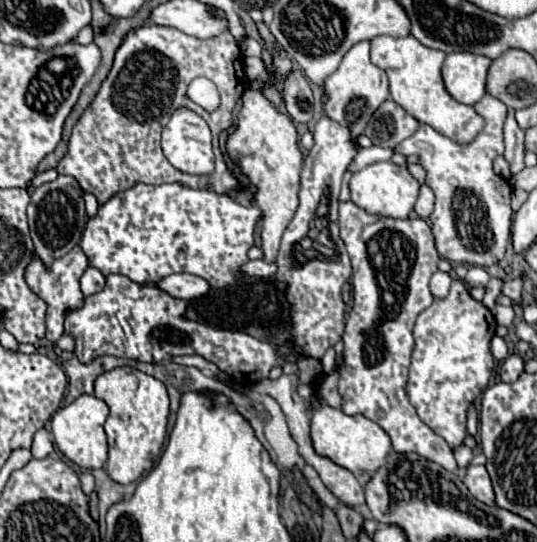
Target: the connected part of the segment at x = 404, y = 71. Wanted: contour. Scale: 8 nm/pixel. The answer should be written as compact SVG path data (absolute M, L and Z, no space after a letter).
M377 36L371 40L371 58L373 64L385 68L391 84L391 98L403 106L411 116L421 124L429 124L443 136L455 140L457 144L469 144L485 126L485 120L475 112L473 106L457 102L445 88L441 78L441 56L447 56L441 50L423 46L417 38L393 38Z

